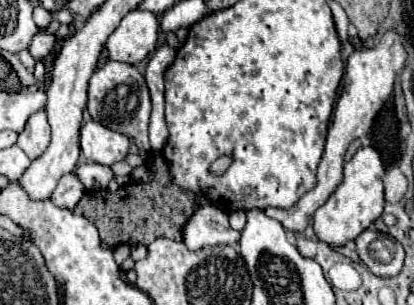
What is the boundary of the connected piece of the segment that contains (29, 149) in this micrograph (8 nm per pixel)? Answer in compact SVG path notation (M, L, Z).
M39 111L37 115L29 117L29 123L25 125L25 131L19 135L17 145L21 145L21 149L27 153L29 159L37 159L49 147L49 139L51 129L47 123L47 115L45 111Z

